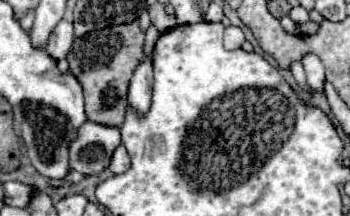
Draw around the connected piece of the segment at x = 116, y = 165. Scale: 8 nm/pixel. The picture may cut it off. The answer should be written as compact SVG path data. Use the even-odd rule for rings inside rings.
M120 144L120 146L114 150L108 168L110 168L112 174L122 174L122 172L126 172L126 170L130 168L130 156L128 156L124 144Z

